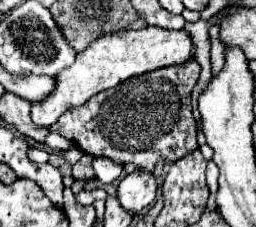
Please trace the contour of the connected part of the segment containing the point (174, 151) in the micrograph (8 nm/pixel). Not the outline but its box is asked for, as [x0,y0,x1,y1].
[50,59,200,171]

